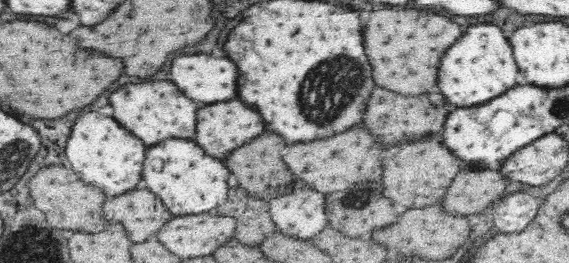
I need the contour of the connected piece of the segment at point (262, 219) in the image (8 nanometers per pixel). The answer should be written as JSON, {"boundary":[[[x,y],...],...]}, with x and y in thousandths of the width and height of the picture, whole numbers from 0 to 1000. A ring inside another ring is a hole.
{"boundary":[[[409,715],[395,783],[388,791],[388,814],[413,821],[417,837],[413,913],[420,913],[420,928],[448,939],[467,901],[480,894],[483,848],[469,802],[473,772],[450,753],[434,753],[427,715]],[[395,783],[413,791],[413,806],[399,806]]]}

